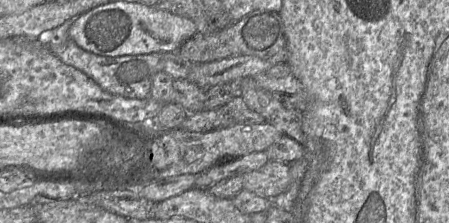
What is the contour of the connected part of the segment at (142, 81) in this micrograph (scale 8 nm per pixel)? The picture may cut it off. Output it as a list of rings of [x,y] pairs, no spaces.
[[[72,17],[59,27],[40,34],[38,36],[39,42],[63,63],[85,73],[106,92],[136,99],[150,96],[152,78],[156,73],[162,71],[163,53],[109,57],[87,52],[80,48],[69,35],[69,29],[77,18]]]

